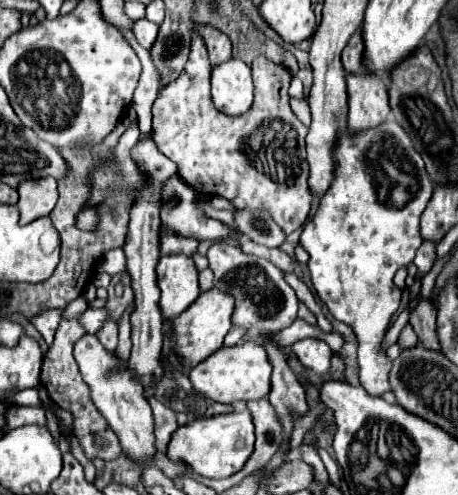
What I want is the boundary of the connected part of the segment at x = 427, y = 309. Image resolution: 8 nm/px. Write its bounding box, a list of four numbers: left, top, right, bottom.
[410,299,440,351]

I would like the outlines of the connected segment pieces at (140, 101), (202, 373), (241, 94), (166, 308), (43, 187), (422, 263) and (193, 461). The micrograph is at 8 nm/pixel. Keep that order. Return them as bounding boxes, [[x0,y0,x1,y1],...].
[[118,28,164,137],[190,339,272,403],[212,59,254,115],[158,253,200,317],[18,177,58,225],[414,241,436,277],[168,409,254,479]]

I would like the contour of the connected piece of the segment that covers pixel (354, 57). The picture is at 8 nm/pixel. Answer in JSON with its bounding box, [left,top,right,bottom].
[342,29,364,75]

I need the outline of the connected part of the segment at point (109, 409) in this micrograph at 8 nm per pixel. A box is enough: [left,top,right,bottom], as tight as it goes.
[74,333,156,463]

